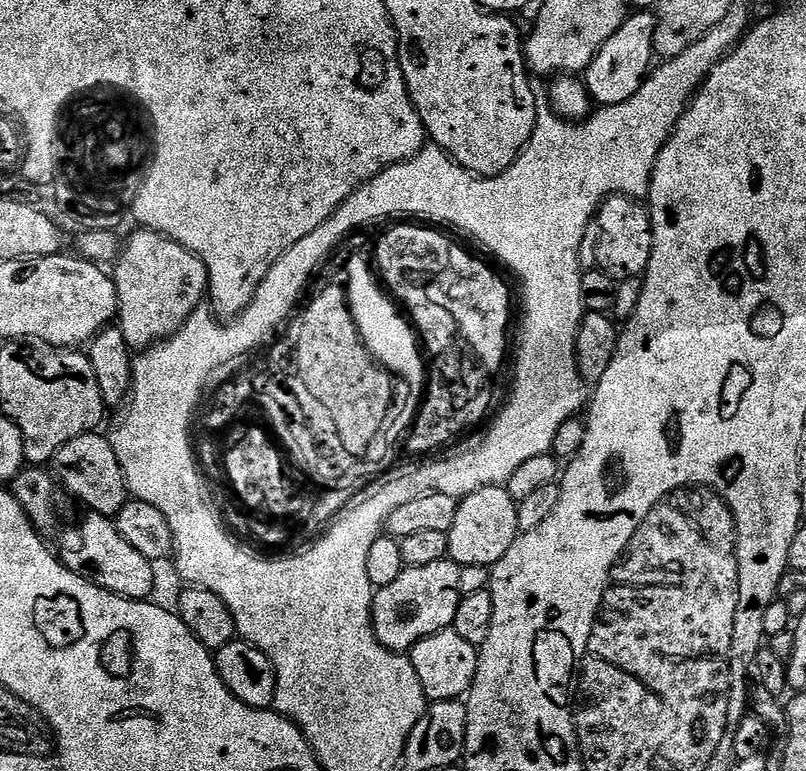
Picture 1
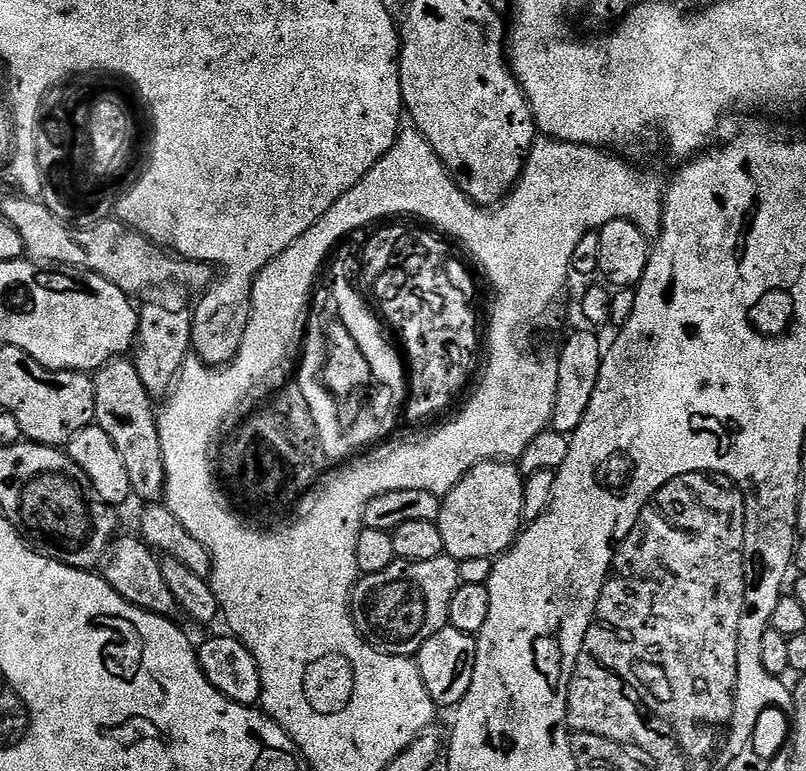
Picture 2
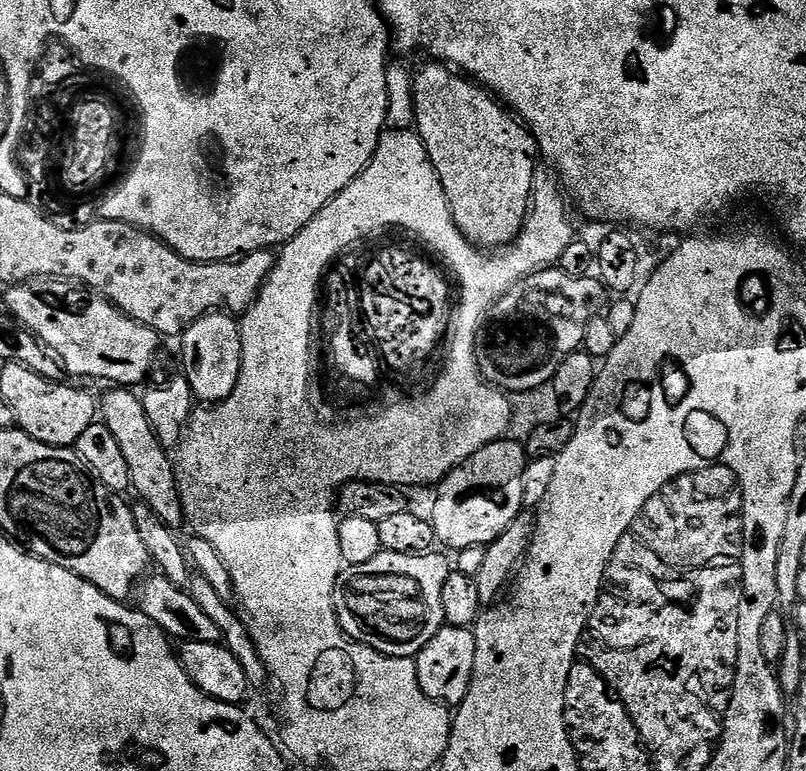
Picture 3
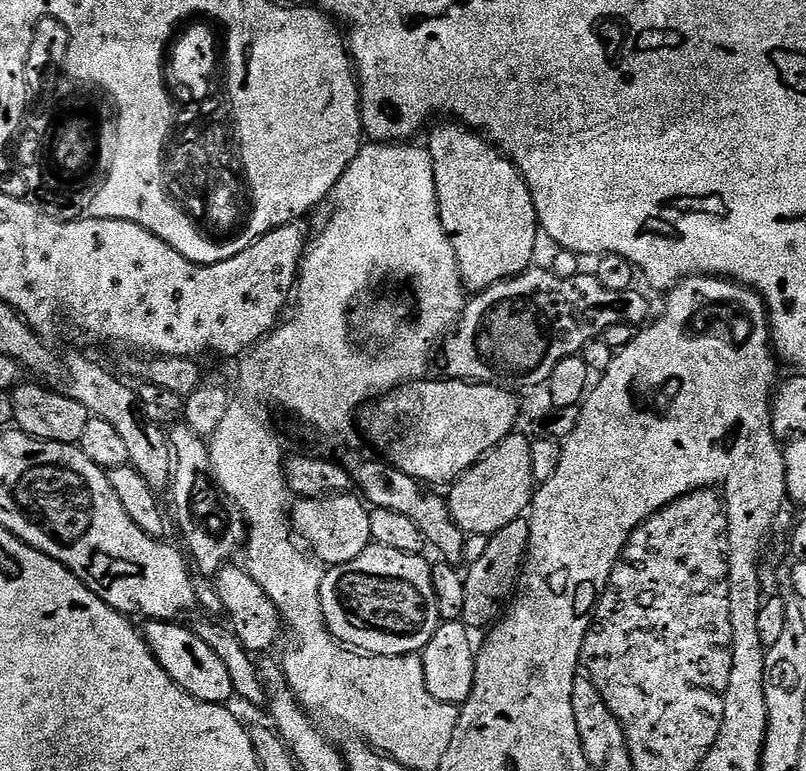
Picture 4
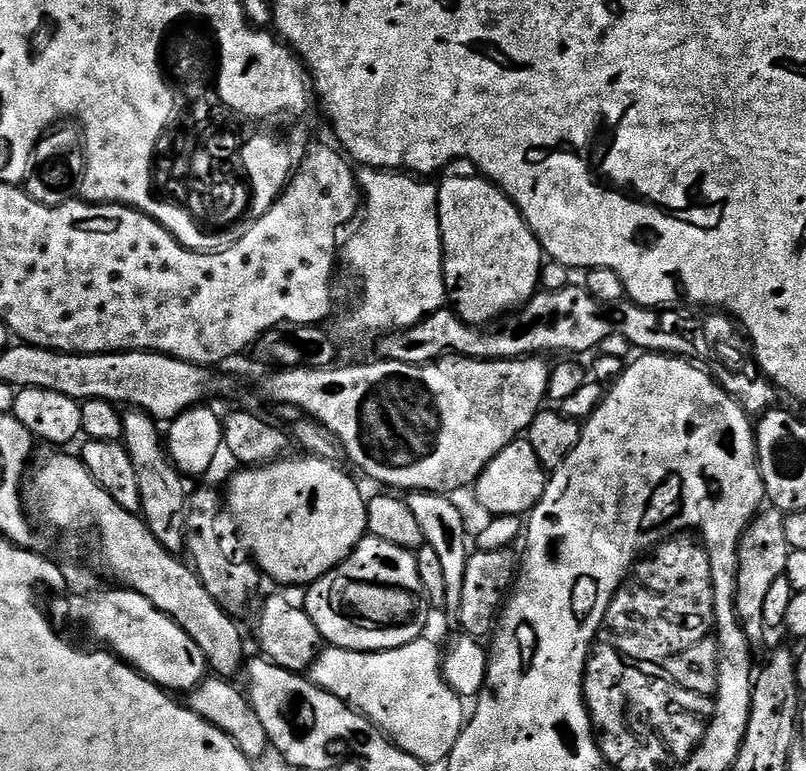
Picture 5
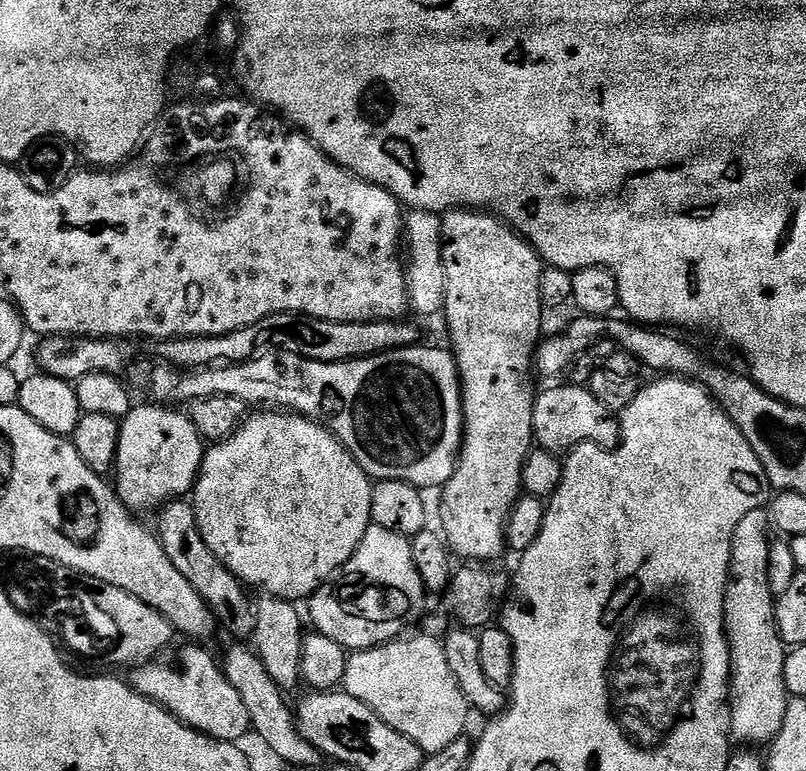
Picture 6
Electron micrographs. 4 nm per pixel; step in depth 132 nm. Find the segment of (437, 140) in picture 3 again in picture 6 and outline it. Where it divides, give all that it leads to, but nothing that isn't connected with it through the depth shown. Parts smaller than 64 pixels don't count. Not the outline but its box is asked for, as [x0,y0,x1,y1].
[440,210,546,562]

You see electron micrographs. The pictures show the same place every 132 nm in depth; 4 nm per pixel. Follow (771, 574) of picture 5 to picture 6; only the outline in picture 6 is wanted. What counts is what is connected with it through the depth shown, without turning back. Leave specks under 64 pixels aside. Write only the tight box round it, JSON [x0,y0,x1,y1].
[724,508,790,746]

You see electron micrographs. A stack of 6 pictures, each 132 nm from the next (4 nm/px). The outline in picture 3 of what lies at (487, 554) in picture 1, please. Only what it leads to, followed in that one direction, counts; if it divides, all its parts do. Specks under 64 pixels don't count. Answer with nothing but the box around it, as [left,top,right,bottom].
[430,438,530,550]

